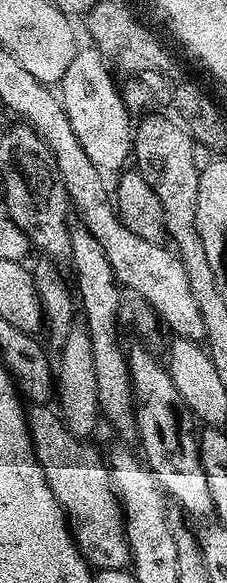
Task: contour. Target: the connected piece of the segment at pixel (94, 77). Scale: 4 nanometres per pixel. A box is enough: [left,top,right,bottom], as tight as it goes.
[58,48,134,172]

